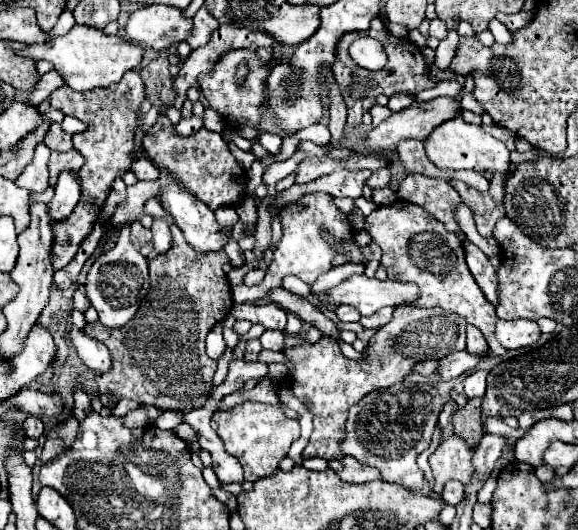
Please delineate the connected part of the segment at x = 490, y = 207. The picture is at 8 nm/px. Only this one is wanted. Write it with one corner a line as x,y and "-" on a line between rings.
449,179
447,181
463,199
463,203
473,211
475,217
475,225
477,231
481,233
481,237
491,237
495,223
505,217
505,207
503,203
493,201
493,197
489,193
481,193
469,185
465,185
463,181
457,179

